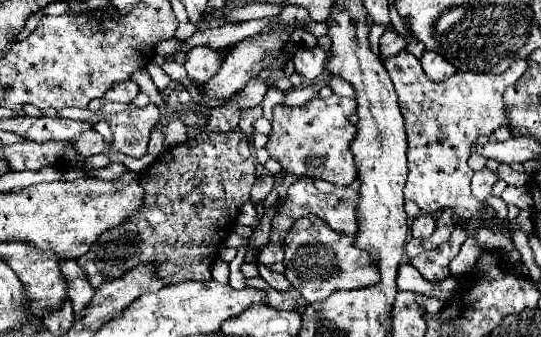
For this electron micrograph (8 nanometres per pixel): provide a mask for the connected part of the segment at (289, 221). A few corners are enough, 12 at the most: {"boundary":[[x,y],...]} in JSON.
{"boundary":[[299,177],[271,221],[257,263],[283,267],[283,239],[301,217],[357,233],[359,195],[348,187],[319,191]]}

